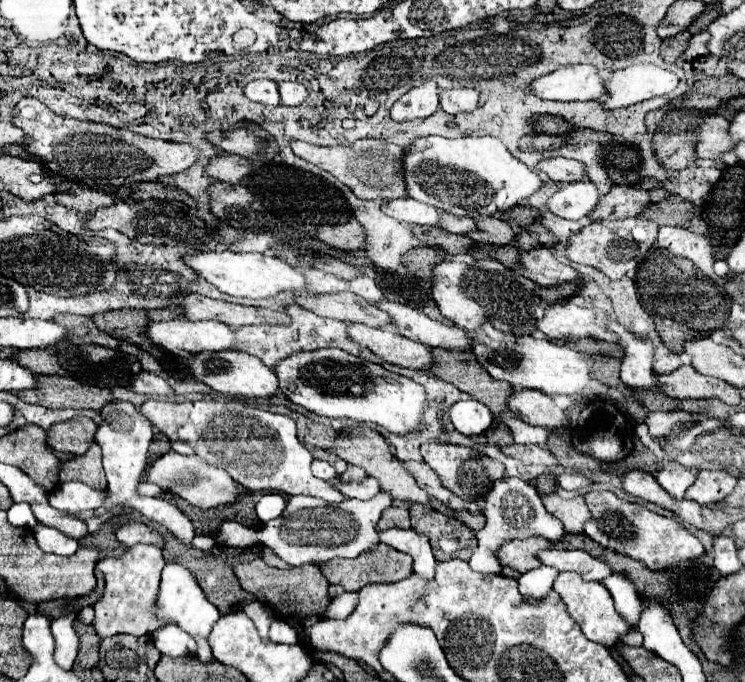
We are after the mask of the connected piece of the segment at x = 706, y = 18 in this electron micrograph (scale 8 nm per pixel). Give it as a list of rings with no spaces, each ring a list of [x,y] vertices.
[[[709,4],[706,10],[693,21],[688,31],[690,31],[692,34],[698,33],[704,30],[718,16],[719,12],[716,9],[716,6]]]

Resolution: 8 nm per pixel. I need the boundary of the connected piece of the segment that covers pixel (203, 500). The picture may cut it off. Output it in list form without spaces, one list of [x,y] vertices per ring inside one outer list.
[[[168,451],[166,455],[162,455],[160,459],[156,459],[150,465],[148,481],[160,485],[168,493],[174,493],[174,495],[186,499],[188,503],[192,503],[192,505],[196,505],[200,509],[210,509],[210,507],[218,507],[218,505],[230,503],[244,491],[244,487],[234,483],[232,477],[226,471],[204,463],[196,455],[194,457],[184,457],[184,455],[176,453],[176,451]]]

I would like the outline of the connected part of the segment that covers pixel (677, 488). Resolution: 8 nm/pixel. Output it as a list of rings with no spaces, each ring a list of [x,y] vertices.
[[[672,459],[664,461],[664,467],[656,475],[656,481],[660,483],[660,487],[666,493],[670,493],[674,499],[684,499],[684,493],[694,483],[694,479],[696,479],[696,471],[686,469]]]

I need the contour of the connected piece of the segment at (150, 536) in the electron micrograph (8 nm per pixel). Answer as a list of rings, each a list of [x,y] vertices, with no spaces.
[[[130,521],[122,527],[116,529],[116,539],[122,543],[122,545],[136,545],[136,543],[152,543],[152,545],[158,545],[162,547],[162,537],[150,529],[148,525],[144,523],[136,523],[136,521]]]

